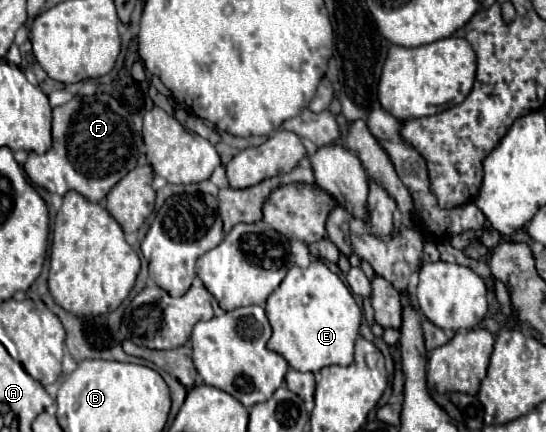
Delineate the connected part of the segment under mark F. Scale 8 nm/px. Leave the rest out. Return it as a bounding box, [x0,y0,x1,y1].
[23,93,137,203]

